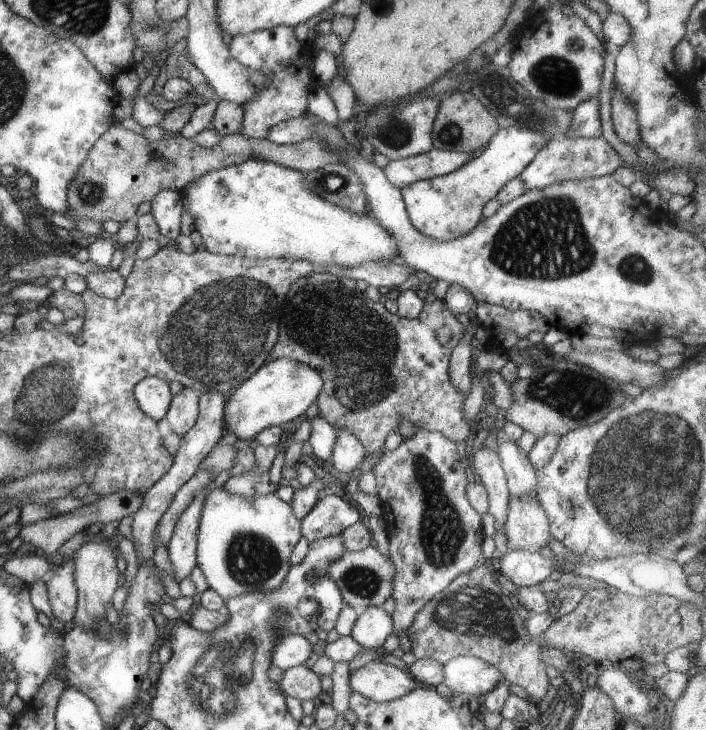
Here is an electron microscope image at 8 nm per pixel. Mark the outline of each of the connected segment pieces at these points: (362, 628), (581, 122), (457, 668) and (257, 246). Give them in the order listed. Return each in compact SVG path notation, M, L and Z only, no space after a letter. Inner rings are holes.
M369 606L358 611L358 618L353 622L350 638L361 647L379 649L387 636L391 635L393 622L391 615L379 606Z
M597 95L582 100L572 108L572 119L565 137L601 137Z
M457 656L441 666L443 686L460 695L466 695L469 703L478 696L484 696L499 682L504 680L499 670L479 658Z
M249 157L236 164L227 165L214 171L206 172L196 178L184 195L173 189L161 189L149 201L150 214L155 218L157 230L167 240L173 241L180 236L180 218L185 204L187 213L193 220L194 230L201 236L204 250L221 255L268 260L275 258L293 258L307 260L319 266L357 266L361 262L394 262L399 260L395 240L387 230L383 230L371 216L365 214L349 214L335 204L327 204L315 194L304 180L305 173L297 169L284 167L277 163Z

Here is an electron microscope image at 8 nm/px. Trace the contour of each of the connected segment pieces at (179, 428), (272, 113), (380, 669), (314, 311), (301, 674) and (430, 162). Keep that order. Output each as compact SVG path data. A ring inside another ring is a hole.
M181 388L177 394L172 396L169 409L164 419L169 424L171 434L179 438L193 427L198 416L198 399L200 393L191 388Z
M279 25L270 29L232 36L229 54L250 70L257 70L267 78L264 87L242 104L243 120L237 133L248 139L263 139L278 122L299 117L306 111L307 94L316 88L310 45L299 42L294 29Z
M376 658L349 672L350 694L357 692L374 702L388 702L421 687L410 674L405 674L405 670Z
M309 274L309 276L303 276L299 280L295 280L294 285L291 285L282 308L280 309L279 316L279 330L278 338L275 345L269 350L268 360L277 359L285 356L291 358L291 360L297 360L301 364L307 364L314 370L319 372L319 376L323 380L323 388L319 392L319 396L315 398L315 404L319 409L318 416L321 416L323 420L327 420L331 426L335 429L343 428L347 432L351 432L359 443L363 446L366 453L374 453L379 450L383 450L383 444L385 437L389 432L397 431L397 424L399 424L399 418L405 418L407 422L413 424L414 428L423 428L423 430L431 430L441 432L447 440L451 442L467 442L472 437L472 427L469 426L469 422L465 420L463 416L463 410L461 410L461 404L465 400L466 396L461 396L453 386L451 386L451 380L449 380L449 358L457 345L457 342L461 340L461 336L464 334L463 326L449 313L447 306L444 302L438 299L433 300L431 304L423 304L423 309L419 316L414 319L406 320L405 318L399 318L397 314L389 313L384 304L380 304L378 301L371 301L363 295L363 292L359 292L354 285L355 280L345 280L345 278L334 278L329 274ZM441 327L446 327L450 332L450 339L447 344L441 345L436 339L436 331Z
M303 665L291 666L281 670L277 686L284 696L298 699L300 702L313 701L321 693L319 676Z
M440 151L427 152L396 161L389 161L382 170L387 180L398 189L419 179L432 179L463 166L473 155L467 153Z

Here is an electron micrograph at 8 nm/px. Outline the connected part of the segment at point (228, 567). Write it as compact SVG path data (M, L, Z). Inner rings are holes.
M222 487L210 488L203 500L203 510L198 522L195 556L208 589L227 600L247 592L267 592L278 588L289 571L291 551L301 538L299 524L300 521L293 516L290 504L285 504L273 493L245 498L237 493L229 494Z

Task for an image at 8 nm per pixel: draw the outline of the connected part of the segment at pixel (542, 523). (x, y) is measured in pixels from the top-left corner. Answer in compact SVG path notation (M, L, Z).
M527 494L509 498L503 529L508 551L538 552L551 539L545 511L535 496L527 496Z

